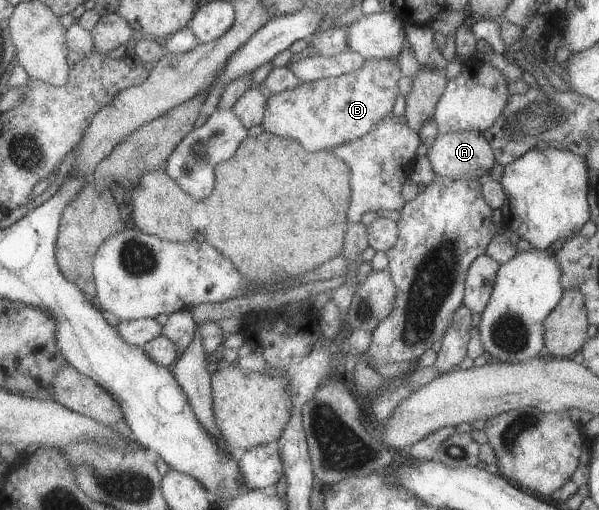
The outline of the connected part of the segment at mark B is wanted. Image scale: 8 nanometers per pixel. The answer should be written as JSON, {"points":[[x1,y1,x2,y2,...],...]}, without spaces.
{"points":[[363,59,363,64,355,70,341,74,335,78,328,77,315,81,303,82,291,90,283,90,277,94,268,94,261,126,264,132,281,136,281,138,295,138,307,152,315,150,332,150,333,146,340,146,374,131,375,126,383,119,387,112,392,112,393,102,397,98,397,80,402,78,398,64,392,59]]}

